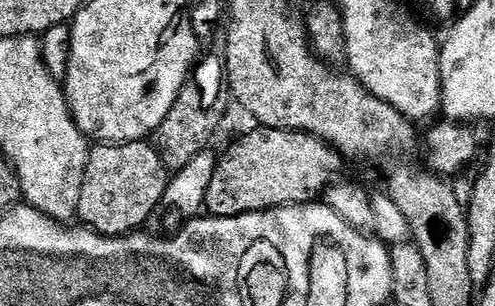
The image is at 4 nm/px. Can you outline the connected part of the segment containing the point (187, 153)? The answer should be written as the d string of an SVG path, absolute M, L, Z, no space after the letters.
M201 63L194 68L171 111L167 111L167 119L163 119L163 123L159 123L159 127L151 135L153 150L170 174L177 174L191 159L210 148L209 140L216 135L217 128L221 125L221 96L226 96L226 93L227 78L220 64Z

